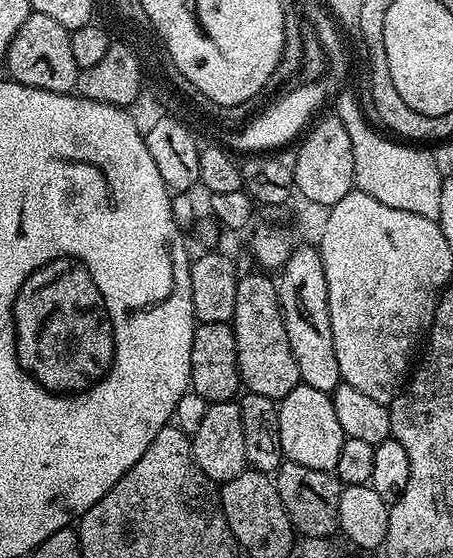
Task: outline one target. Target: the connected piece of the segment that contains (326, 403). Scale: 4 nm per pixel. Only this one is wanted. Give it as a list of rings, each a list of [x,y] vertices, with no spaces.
[[[299,384],[287,396],[281,398],[279,415],[279,443],[286,461],[303,463],[303,467],[315,467],[315,471],[336,470],[339,451],[345,442],[343,427],[335,416],[335,403],[330,394],[307,384]]]

